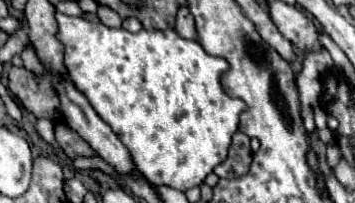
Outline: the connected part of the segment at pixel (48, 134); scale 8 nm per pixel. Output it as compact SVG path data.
M39 119L39 121L35 123L35 131L39 133L39 137L41 137L47 145L51 145L53 149L59 149L59 145L57 145L57 141L55 141L55 123L51 123L49 119Z

